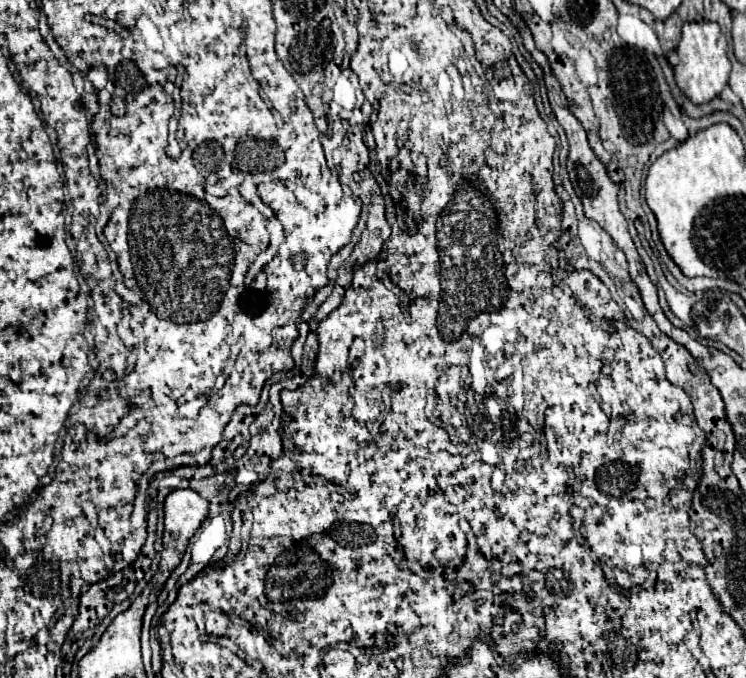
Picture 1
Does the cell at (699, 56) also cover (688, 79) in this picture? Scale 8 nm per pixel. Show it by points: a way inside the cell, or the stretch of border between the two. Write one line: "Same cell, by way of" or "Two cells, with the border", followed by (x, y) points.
Same cell, by way of (690, 68)

